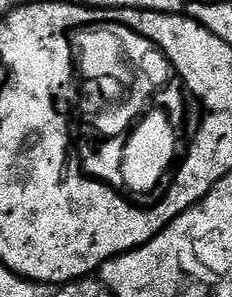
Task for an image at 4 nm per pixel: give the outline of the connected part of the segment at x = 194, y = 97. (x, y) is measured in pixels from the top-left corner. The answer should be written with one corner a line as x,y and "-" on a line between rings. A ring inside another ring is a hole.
92,18
90,22
78,22
78,26
66,26
62,42
66,42
66,58
70,58
70,66
62,66
62,70
66,70
66,74
62,74
66,82
58,86
58,94
50,94
50,106
54,106
54,114
62,118
62,138
66,138
66,146
62,146
62,170
74,166
82,182
106,186
106,190
118,194
122,202
134,202
132,184
126,180
124,172
126,154
134,136
152,114
162,114
172,130
172,166
178,172
186,170
186,162
190,162
190,154
194,154
194,142
198,142
198,134
202,134
202,126
206,126
206,118
210,118
210,106
206,106
206,98
186,82
186,74
178,70
178,62
170,58
170,50
166,50
162,42
154,42
150,34
142,34
142,30
126,26
126,22
118,22
118,18
-
148,54
164,58
168,66
164,82
156,84
148,78
144,70
144,58

